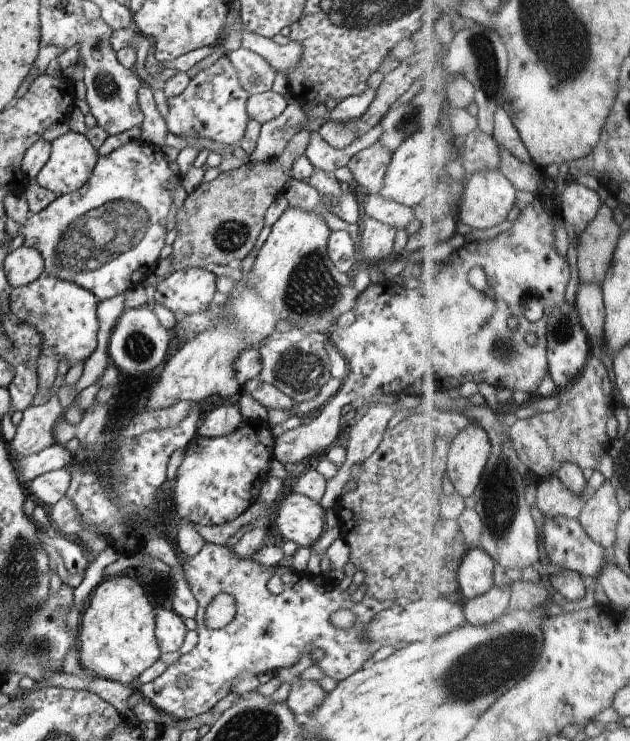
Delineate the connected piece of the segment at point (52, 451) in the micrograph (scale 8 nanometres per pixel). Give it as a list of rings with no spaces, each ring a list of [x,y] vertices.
[[[57,442],[34,455],[27,455],[26,457],[12,455],[17,478],[24,485],[28,485],[42,474],[64,469],[72,462],[73,458],[74,454]]]

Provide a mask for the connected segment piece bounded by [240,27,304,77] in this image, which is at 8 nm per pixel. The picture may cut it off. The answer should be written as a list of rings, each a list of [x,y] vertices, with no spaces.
[[[244,27],[240,28],[240,36],[242,36],[242,48],[260,54],[272,68],[286,77],[290,76],[290,70],[298,64],[304,50],[300,42],[291,40],[286,45],[278,45],[273,39],[258,36],[254,32],[246,32]]]

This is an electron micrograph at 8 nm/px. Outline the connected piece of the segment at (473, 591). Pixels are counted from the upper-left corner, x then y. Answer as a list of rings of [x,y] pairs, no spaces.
[[[484,548],[471,549],[461,566],[464,599],[473,599],[490,592],[496,585],[498,560]]]

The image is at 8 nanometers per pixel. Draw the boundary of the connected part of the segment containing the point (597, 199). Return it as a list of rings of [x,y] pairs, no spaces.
[[[569,179],[568,187],[559,198],[559,207],[564,210],[568,228],[582,228],[596,220],[605,201],[599,191]]]

